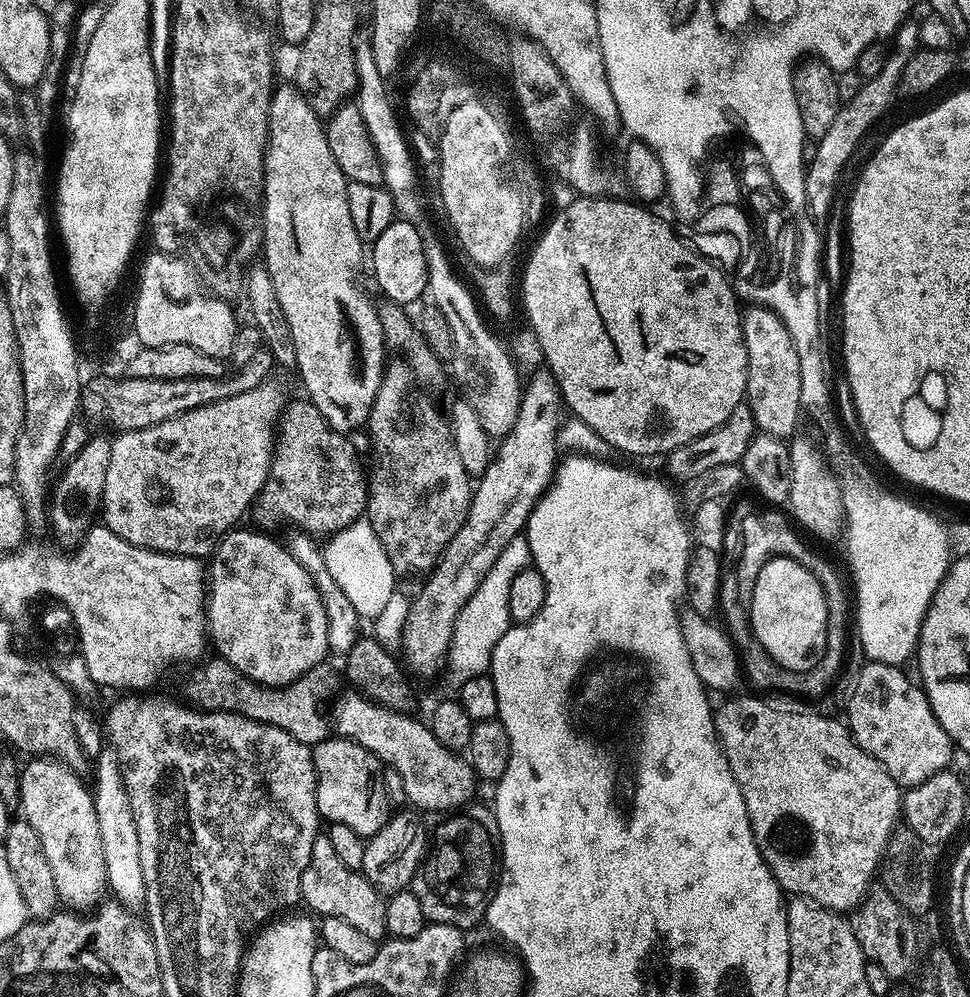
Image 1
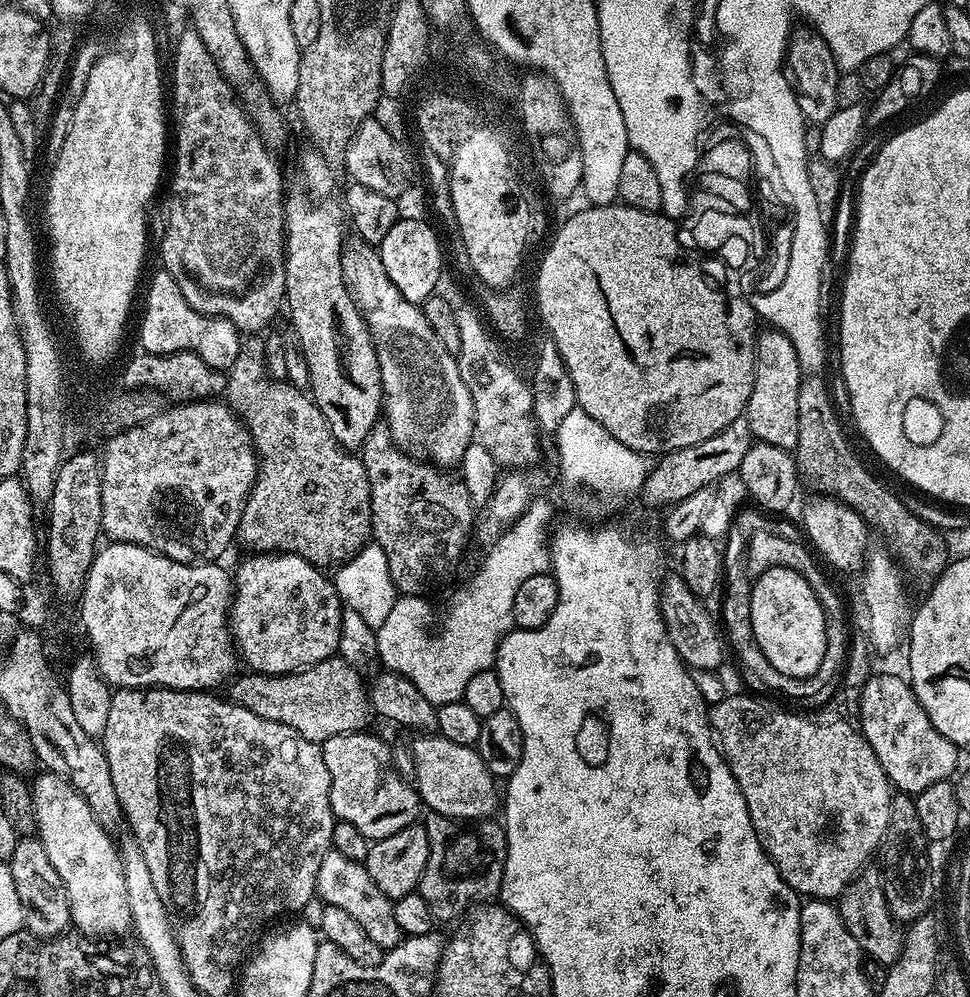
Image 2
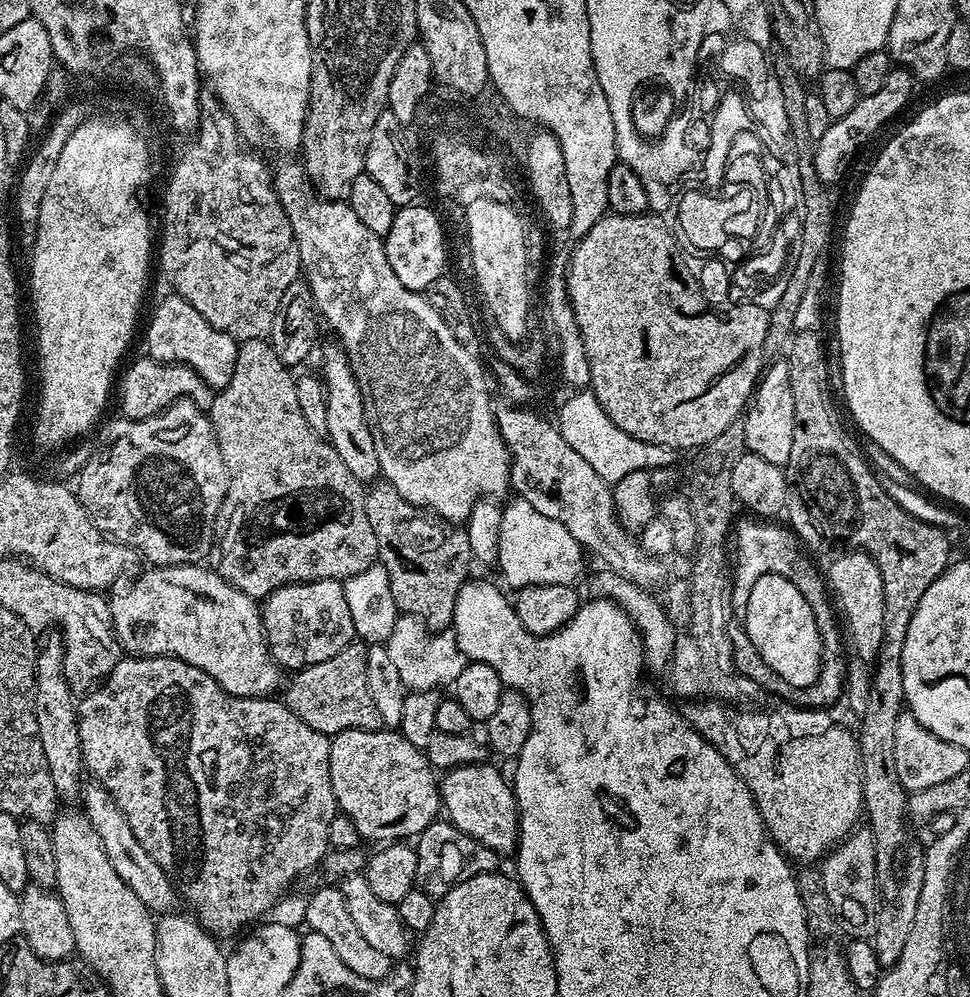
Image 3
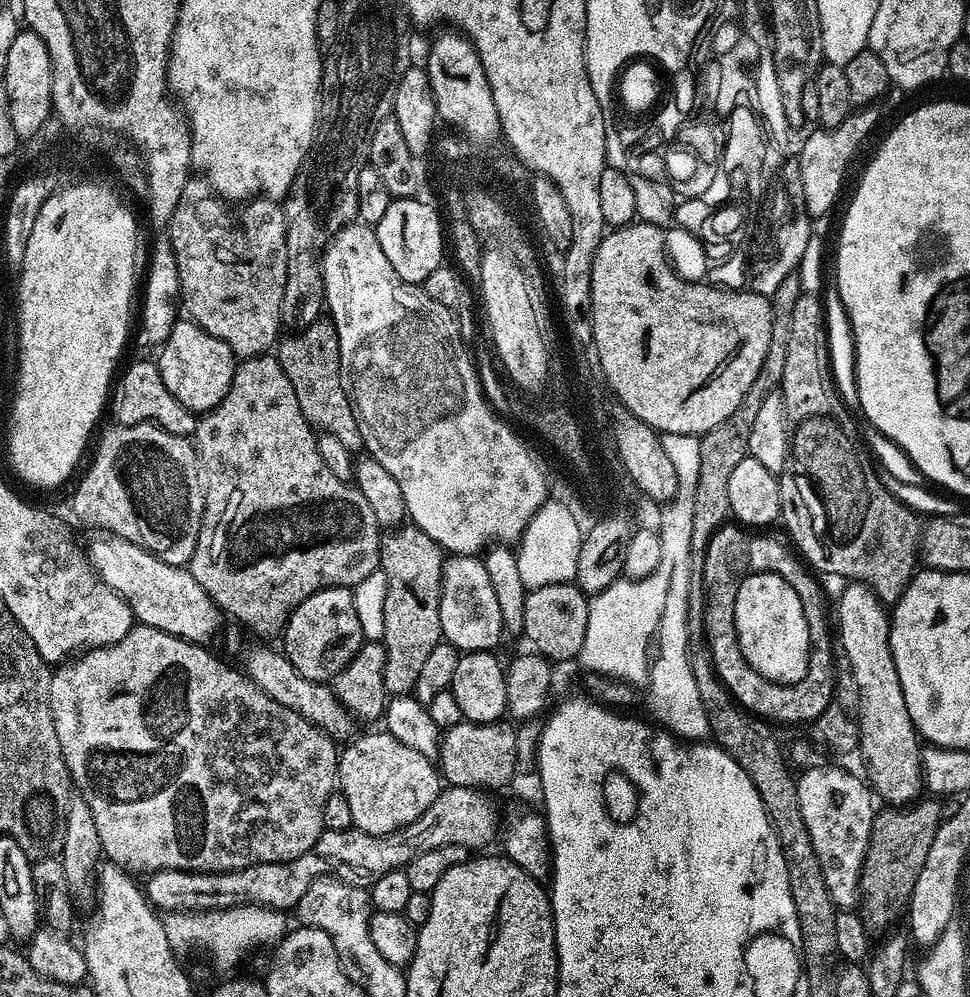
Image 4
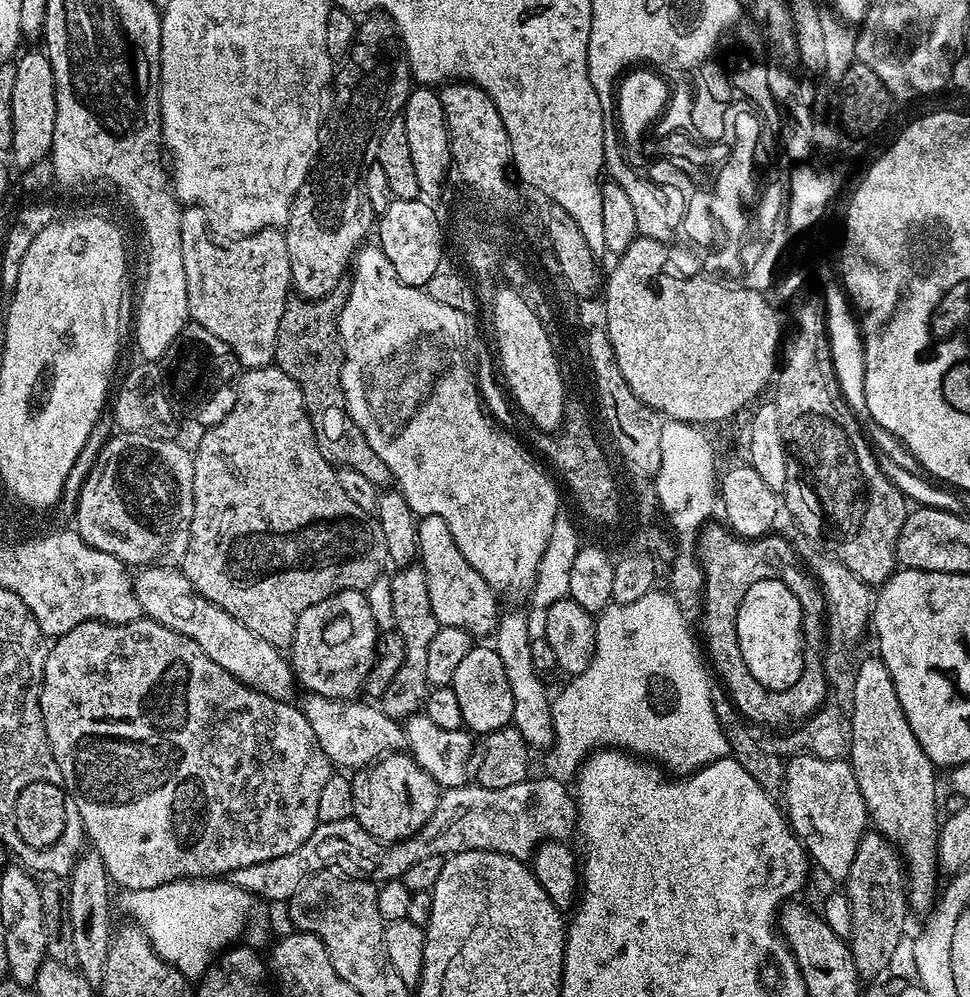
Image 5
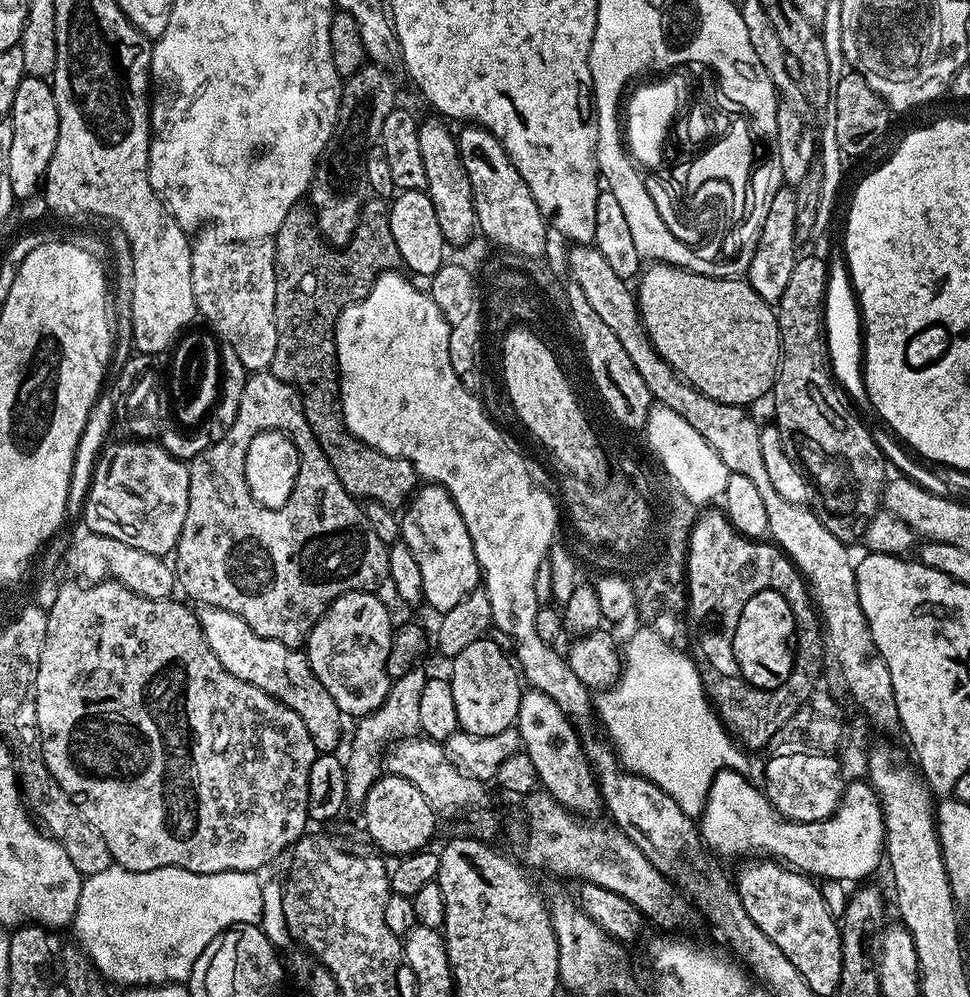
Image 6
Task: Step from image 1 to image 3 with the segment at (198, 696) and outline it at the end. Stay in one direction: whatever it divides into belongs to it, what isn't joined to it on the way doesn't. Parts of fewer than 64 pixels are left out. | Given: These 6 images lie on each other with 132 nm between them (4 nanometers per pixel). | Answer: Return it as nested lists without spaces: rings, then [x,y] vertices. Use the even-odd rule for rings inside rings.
[[[353,642],[338,650],[334,658],[326,658],[326,662],[299,669],[282,695],[283,703],[294,714],[298,714],[302,722],[329,738],[342,730],[381,731],[382,714],[378,714],[374,698],[370,698],[370,686],[366,686],[367,653],[368,644]]]

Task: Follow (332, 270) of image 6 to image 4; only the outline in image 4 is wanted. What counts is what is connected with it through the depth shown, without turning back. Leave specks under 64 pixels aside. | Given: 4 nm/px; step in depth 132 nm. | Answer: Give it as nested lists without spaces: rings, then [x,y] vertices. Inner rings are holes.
[[[321,318],[315,320],[310,327],[304,328],[295,334],[288,334],[279,341],[278,359],[286,378],[290,378],[290,386],[294,386],[294,394],[298,394],[298,406],[302,406],[302,414],[312,425],[313,429],[335,437],[351,450],[364,448],[364,439],[360,433],[360,427],[356,421],[356,415],[352,409],[352,403],[344,389],[344,380],[340,377],[340,347],[338,346],[338,334],[331,319]]]

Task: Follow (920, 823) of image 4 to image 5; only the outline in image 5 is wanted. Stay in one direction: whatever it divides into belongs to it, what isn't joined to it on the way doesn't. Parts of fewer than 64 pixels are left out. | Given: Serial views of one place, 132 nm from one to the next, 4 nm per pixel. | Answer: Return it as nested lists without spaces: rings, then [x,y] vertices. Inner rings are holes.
[[[865,831],[864,837],[858,842],[854,862],[850,862],[848,878],[843,881],[842,888],[853,912],[850,947],[854,966],[861,981],[875,981],[889,971],[887,968],[892,960],[892,951],[904,936],[904,919],[910,913],[906,872],[900,849],[881,832]]]

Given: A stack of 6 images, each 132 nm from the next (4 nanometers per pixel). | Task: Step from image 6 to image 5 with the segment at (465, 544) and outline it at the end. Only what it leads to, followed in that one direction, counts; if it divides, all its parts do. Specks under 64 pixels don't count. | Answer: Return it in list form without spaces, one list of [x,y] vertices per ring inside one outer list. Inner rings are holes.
[[[437,516],[423,517],[418,523],[418,542],[420,543],[419,563],[426,574],[426,590],[430,590],[430,606],[434,609],[434,618],[440,627],[458,627],[473,638],[491,637],[498,623],[496,612],[497,593],[492,587],[462,558],[462,550],[458,550],[458,542],[454,542],[454,534],[450,534],[450,526]]]

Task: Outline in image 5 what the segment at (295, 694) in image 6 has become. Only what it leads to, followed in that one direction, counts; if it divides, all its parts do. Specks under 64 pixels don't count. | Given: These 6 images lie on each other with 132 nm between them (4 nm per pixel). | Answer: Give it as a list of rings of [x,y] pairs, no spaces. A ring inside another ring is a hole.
[[[144,566],[135,573],[134,587],[140,603],[140,611],[147,619],[158,622],[194,642],[210,659],[218,662],[222,670],[226,670],[243,684],[249,684],[254,690],[266,694],[275,700],[285,702],[293,699],[298,681],[292,670],[289,657],[279,648],[275,648],[266,638],[258,638],[238,618],[226,614],[214,602],[210,602],[202,594],[192,588],[183,574],[176,568],[157,568]]]

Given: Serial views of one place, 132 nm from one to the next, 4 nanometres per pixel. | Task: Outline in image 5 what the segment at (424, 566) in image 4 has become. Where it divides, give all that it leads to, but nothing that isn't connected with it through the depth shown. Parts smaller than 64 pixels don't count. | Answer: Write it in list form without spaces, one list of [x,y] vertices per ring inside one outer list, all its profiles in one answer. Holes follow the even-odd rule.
[[[409,566],[393,571],[391,578],[395,631],[402,634],[404,657],[402,666],[398,666],[398,674],[394,674],[390,686],[386,686],[384,695],[379,697],[378,704],[386,715],[403,722],[409,716],[417,715],[424,707],[424,699],[427,698],[430,687],[426,676],[426,654],[429,653],[430,642],[441,627],[434,618],[434,609],[430,606],[430,590],[426,590],[426,574],[423,567]]]

